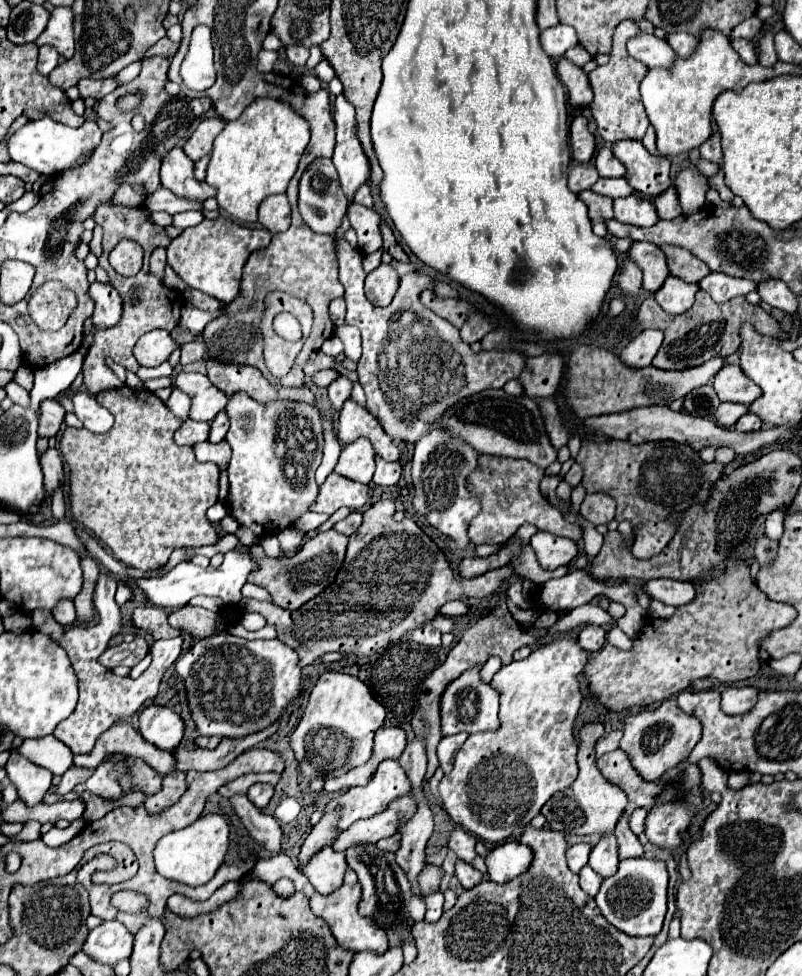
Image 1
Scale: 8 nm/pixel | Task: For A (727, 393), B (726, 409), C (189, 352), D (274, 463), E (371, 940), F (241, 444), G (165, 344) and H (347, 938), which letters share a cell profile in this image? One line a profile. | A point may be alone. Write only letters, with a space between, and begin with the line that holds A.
A
B
C
D F
E H
G

